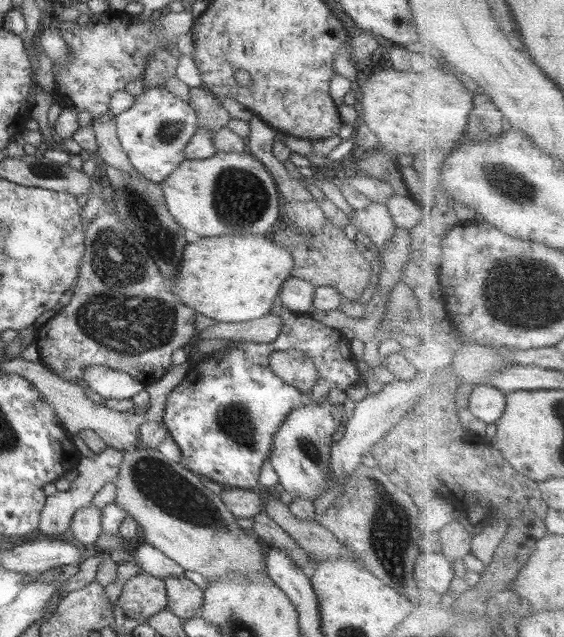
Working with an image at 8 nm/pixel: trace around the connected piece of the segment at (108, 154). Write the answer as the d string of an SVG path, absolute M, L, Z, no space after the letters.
M107 110L107 114L93 118L91 125L95 131L98 146L96 153L108 166L131 174L135 169L130 164L117 136L116 120L113 112Z

